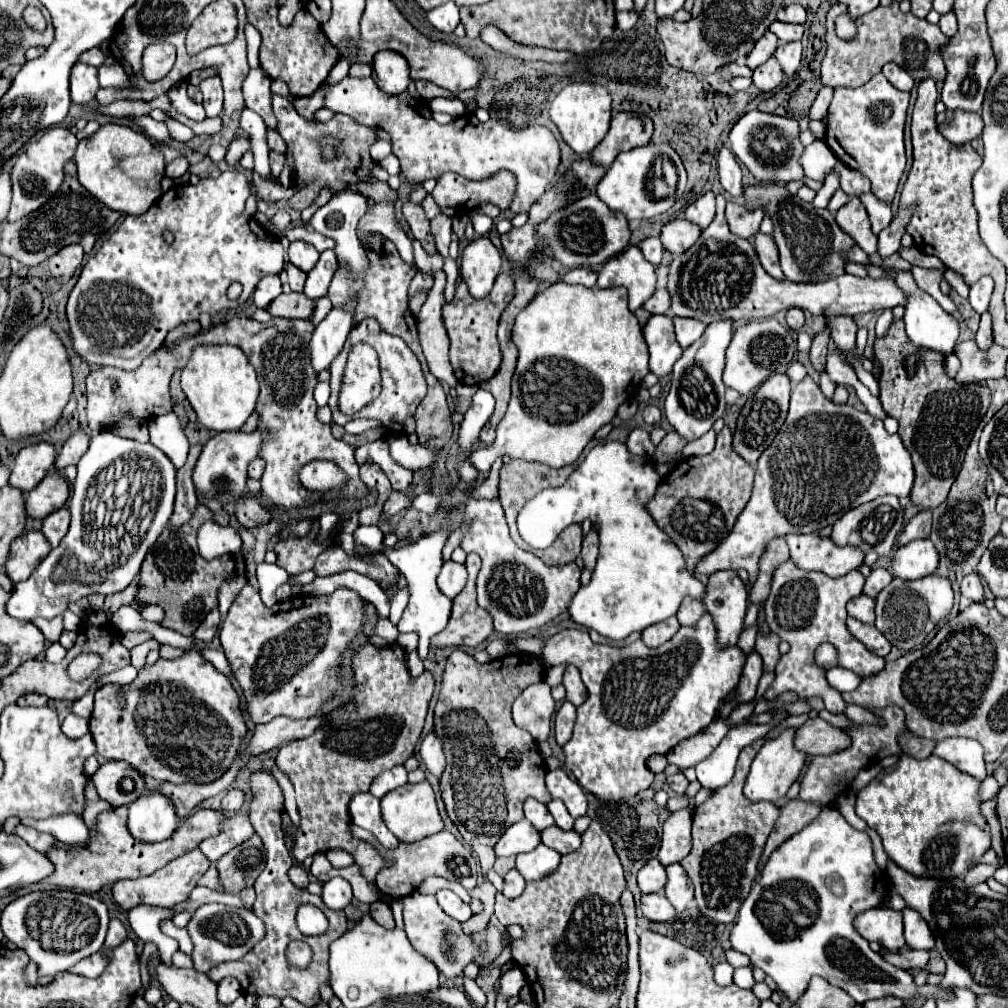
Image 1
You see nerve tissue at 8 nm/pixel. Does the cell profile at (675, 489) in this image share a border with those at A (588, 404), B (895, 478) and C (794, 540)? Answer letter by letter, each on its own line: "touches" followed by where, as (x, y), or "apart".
A: apart
B: touches (733, 524)
C: apart

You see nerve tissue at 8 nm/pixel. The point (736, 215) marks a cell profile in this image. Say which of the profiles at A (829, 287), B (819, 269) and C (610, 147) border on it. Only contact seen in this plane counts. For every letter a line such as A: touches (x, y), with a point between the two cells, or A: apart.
A: touches (728, 225)
B: touches (756, 207)
C: apart

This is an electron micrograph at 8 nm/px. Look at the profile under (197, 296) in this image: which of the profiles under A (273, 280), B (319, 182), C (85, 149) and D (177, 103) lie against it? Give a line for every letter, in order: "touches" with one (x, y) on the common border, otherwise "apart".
A: touches (259, 281)
B: apart
C: touches (145, 212)
D: apart

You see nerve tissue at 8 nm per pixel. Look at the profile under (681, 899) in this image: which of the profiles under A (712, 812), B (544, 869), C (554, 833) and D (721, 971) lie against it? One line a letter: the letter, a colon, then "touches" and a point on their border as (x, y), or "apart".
A: touches (689, 879)
B: apart
C: apart
D: apart

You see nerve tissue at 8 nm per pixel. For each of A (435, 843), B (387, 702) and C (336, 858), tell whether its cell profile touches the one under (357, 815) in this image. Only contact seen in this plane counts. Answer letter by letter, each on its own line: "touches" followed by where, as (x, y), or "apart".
A: touches (375, 838)
B: touches (349, 804)
C: apart

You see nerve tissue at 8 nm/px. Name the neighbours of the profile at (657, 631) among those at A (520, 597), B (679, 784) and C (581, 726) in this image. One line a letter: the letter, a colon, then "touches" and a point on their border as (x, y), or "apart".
A: apart
B: apart
C: touches (662, 643)

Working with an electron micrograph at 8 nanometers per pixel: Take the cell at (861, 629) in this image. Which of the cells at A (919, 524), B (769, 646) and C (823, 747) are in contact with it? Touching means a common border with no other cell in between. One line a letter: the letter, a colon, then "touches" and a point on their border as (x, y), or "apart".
A: apart
B: apart
C: apart

